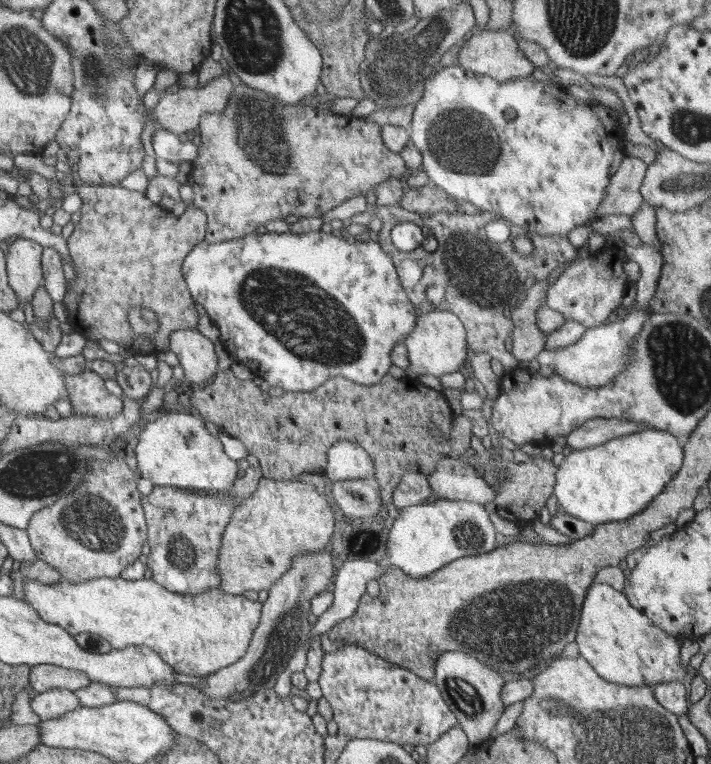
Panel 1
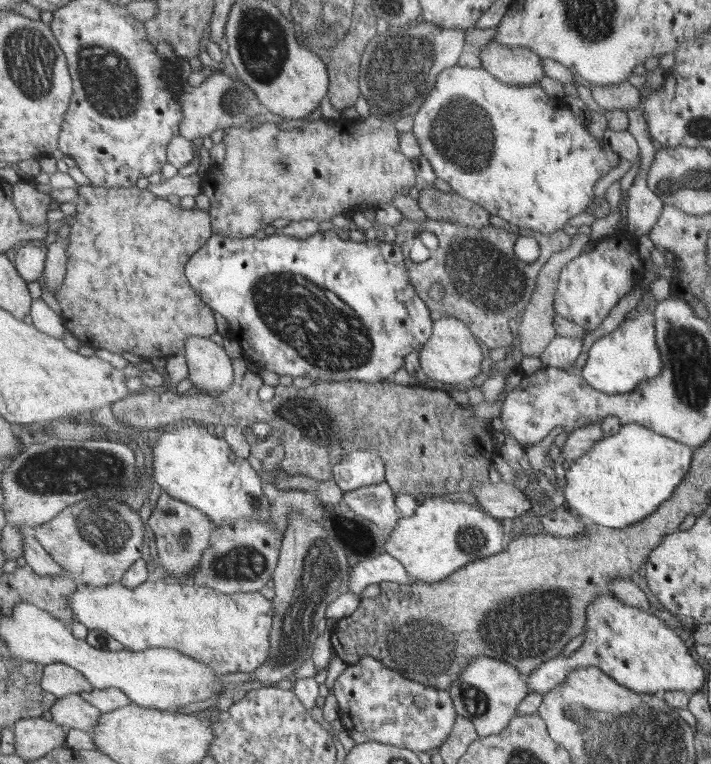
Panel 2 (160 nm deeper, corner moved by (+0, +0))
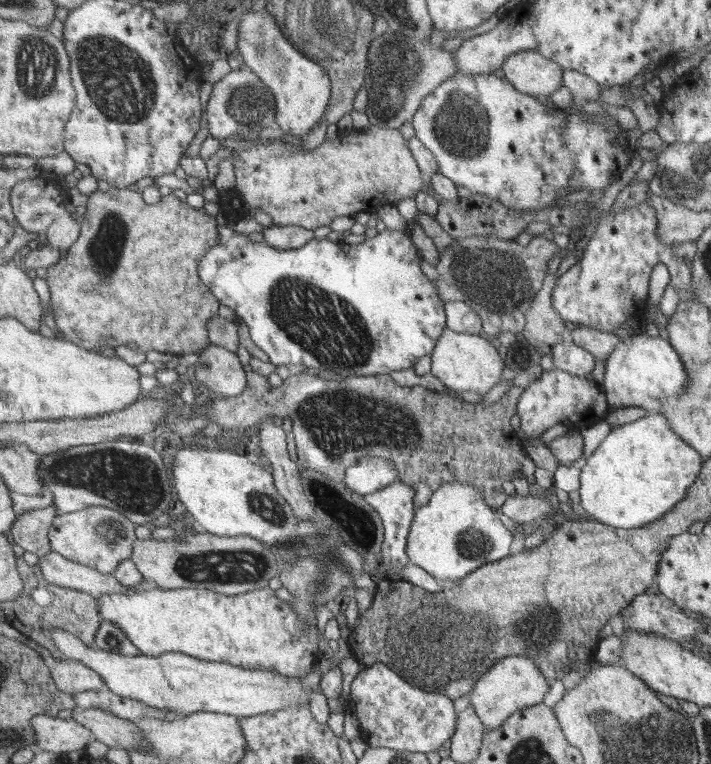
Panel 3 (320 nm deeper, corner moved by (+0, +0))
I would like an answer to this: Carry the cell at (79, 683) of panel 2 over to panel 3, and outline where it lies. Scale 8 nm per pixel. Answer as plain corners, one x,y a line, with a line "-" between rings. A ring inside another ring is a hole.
50,651
40,652
47,664
50,679
62,692
71,696
77,692
96,691
105,689
105,680
88,665
74,659
57,661

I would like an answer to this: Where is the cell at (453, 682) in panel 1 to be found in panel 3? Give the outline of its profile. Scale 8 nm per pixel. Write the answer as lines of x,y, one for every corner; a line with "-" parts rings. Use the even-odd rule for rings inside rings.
509,656
490,665
490,670
468,692
468,697
486,728
494,731
516,711
542,703
550,689
550,681
531,658

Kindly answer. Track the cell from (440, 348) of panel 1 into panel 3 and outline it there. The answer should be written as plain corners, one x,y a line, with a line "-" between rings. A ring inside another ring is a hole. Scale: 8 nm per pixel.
446,328
432,352
431,374
438,378
446,388
460,394
474,391
480,395
486,395
498,385
500,378
503,378
502,370
504,366
502,366
502,358
496,346
492,346
492,342
488,342
488,339
480,338
480,334
458,333

